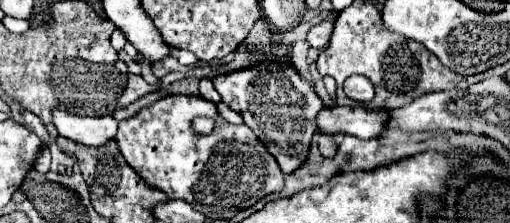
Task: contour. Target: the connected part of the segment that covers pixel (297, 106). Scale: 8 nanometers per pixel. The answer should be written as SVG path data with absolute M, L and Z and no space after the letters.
M294 63L274 71L248 67L216 75L214 87L222 101L244 117L244 123L270 149L284 173L292 173L292 169L304 161L312 135L316 133L316 115L322 109L322 99L316 95L310 81L296 69Z

